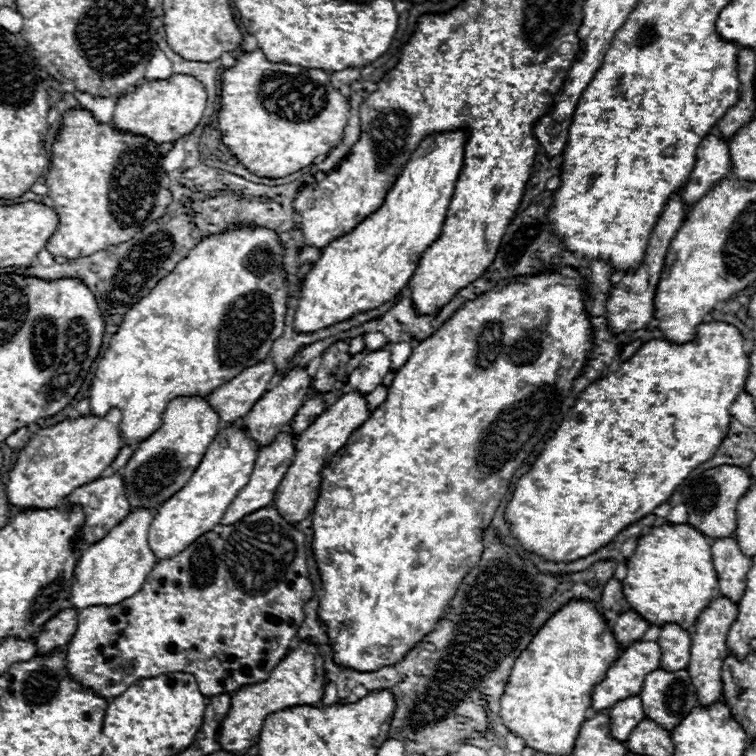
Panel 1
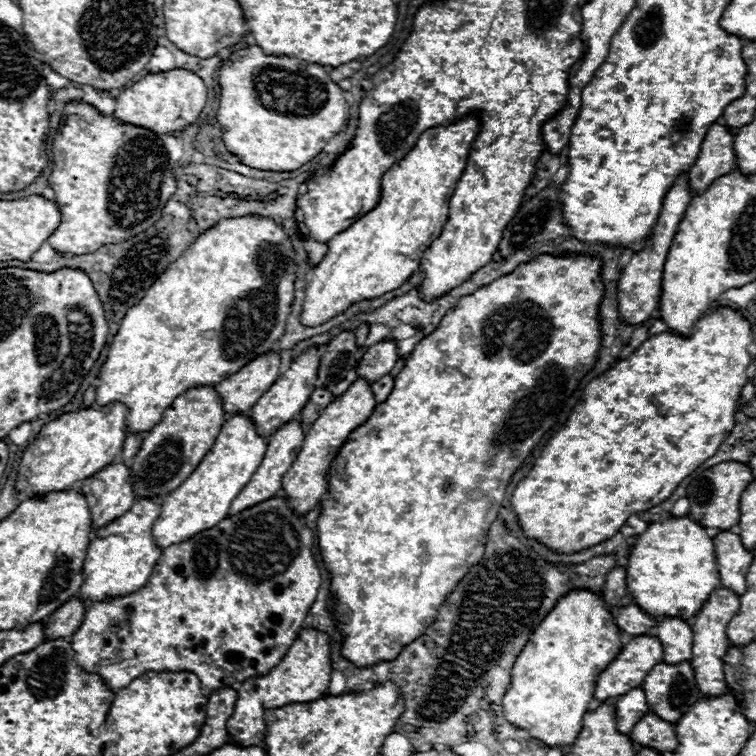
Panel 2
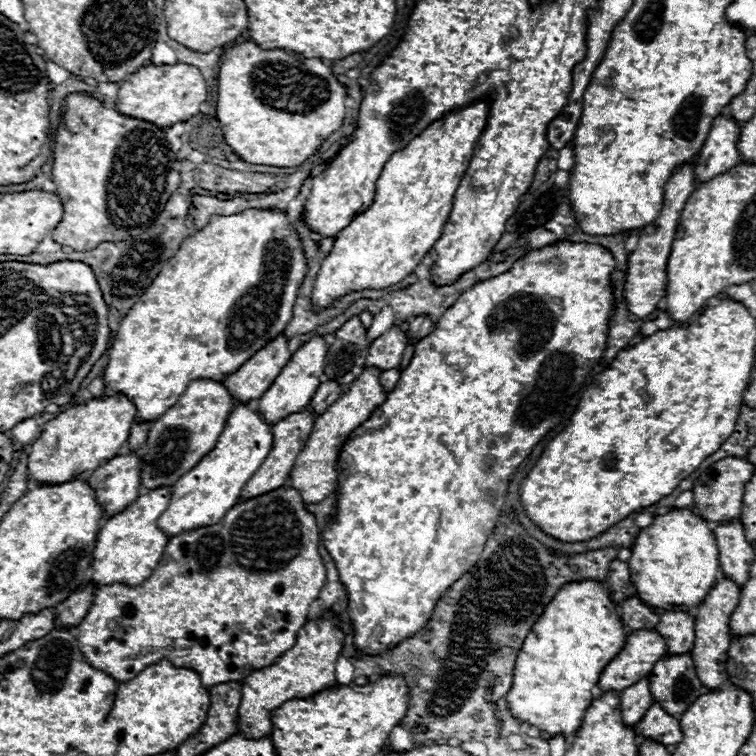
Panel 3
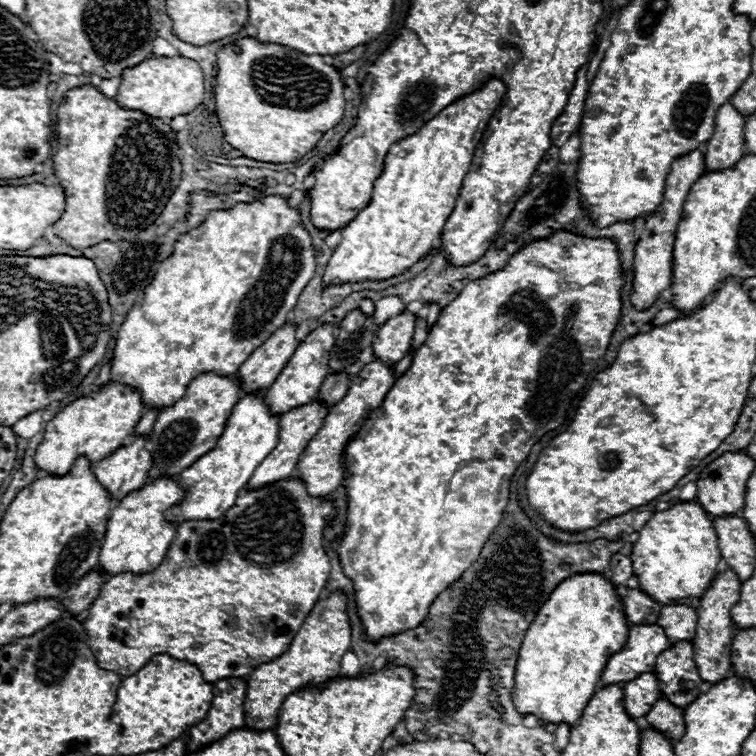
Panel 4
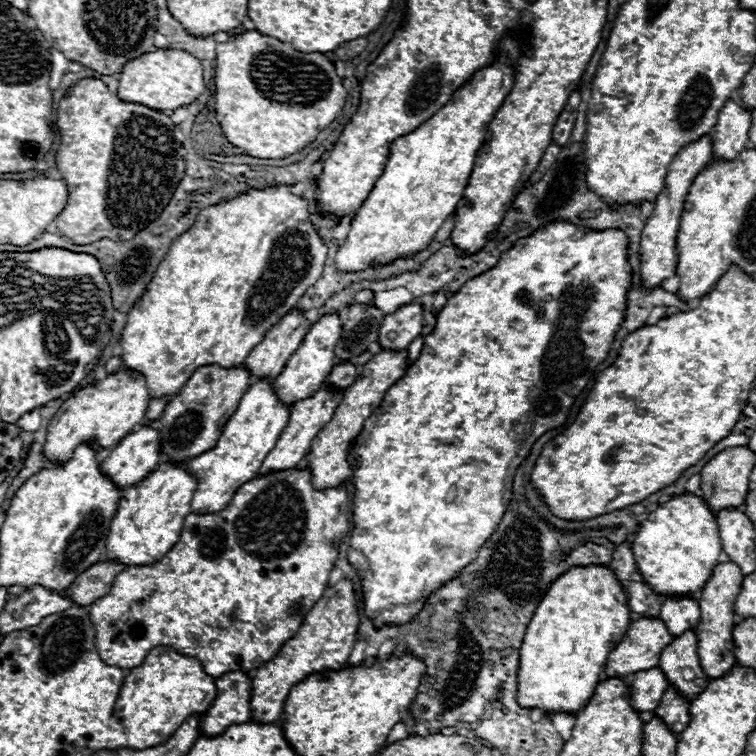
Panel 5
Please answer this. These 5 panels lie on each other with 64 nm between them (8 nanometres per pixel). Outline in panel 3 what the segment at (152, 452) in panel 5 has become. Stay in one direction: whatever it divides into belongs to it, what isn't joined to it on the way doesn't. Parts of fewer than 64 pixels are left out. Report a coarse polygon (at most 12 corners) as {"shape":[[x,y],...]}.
{"shape":[[116,456],[84,478],[112,518],[138,498],[140,458]]}

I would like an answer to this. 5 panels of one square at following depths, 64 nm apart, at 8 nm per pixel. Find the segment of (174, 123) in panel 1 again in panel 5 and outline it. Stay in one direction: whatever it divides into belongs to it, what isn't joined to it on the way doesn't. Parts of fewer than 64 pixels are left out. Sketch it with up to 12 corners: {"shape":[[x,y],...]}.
{"shape":[[156,50],[120,72],[118,98],[160,112],[204,92],[202,64]]}

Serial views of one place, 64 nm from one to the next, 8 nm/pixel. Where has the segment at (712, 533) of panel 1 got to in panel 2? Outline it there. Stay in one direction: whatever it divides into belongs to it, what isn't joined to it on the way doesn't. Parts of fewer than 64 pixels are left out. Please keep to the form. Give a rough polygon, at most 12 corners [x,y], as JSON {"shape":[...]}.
{"shape":[[724,462],[686,490],[690,518],[704,528],[738,524],[750,466]]}

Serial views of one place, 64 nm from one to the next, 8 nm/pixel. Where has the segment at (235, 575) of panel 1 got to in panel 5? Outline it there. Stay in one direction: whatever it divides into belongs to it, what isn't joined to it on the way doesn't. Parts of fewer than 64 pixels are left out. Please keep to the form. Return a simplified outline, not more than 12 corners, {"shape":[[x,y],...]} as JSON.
{"shape":[[310,470],[188,514],[90,604],[94,646],[212,678],[272,660],[350,530]]}

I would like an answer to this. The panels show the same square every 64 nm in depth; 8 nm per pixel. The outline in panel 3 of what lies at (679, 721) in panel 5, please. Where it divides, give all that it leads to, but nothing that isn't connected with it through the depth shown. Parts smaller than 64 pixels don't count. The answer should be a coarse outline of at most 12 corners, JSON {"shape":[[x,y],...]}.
{"shape":[[654,704],[634,726],[636,736],[676,746],[680,722]]}

